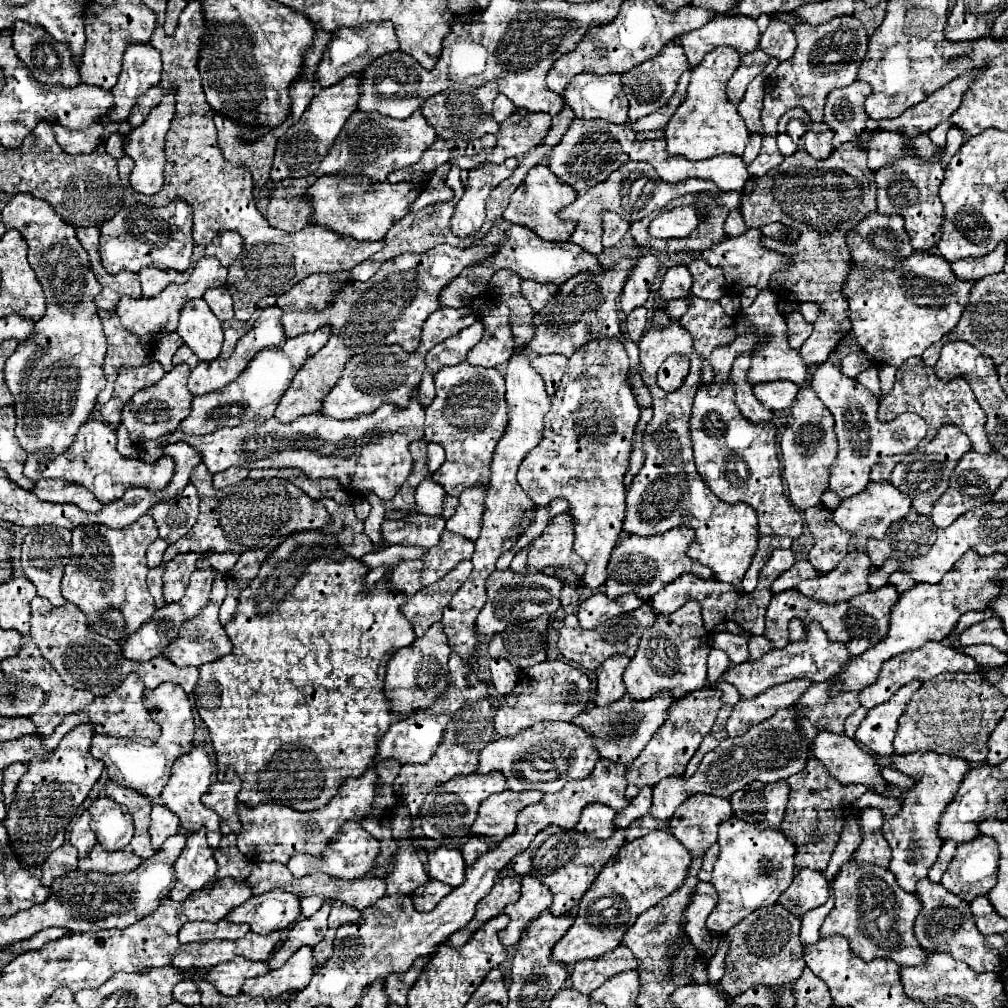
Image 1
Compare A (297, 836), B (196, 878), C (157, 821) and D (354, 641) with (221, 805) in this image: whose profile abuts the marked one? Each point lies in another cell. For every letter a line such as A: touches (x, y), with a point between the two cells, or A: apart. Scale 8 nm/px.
A: touches (238, 819)
B: apart
C: apart
D: touches (240, 786)

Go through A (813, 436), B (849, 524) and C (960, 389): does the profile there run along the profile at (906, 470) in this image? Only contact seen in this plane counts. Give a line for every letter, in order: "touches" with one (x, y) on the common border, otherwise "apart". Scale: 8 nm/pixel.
A: apart
B: touches (902, 493)
C: touches (960, 431)

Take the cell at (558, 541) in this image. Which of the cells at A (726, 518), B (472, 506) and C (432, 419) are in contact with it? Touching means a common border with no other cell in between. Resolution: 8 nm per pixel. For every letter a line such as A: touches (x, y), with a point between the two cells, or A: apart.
A: apart
B: apart
C: apart

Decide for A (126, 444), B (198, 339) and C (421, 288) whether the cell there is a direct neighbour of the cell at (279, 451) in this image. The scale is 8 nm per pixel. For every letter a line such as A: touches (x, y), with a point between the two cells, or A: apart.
A: touches (137, 452)
B: apart
C: touches (294, 418)

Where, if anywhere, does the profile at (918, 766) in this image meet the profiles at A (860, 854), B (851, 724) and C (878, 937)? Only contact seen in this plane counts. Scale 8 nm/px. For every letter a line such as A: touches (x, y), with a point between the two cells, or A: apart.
A: touches (889, 846)
B: apart
C: touches (898, 883)

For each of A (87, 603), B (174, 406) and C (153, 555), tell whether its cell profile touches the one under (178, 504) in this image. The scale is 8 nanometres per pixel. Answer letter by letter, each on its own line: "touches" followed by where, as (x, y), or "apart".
A: touches (156, 524)
B: apart
C: touches (164, 540)

